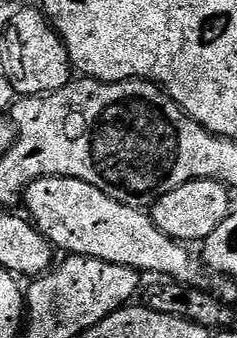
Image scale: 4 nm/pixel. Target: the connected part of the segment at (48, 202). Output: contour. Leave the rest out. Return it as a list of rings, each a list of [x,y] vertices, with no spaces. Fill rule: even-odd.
[[[42,177],[37,179],[27,189],[25,194],[26,212],[36,229],[51,242],[56,250],[64,249],[62,252],[77,257],[96,257],[105,259],[105,263],[124,265],[130,269],[137,269],[144,274],[164,273],[164,278],[179,281],[182,285],[204,284],[203,280],[209,277],[208,270],[202,260],[190,253],[186,244],[180,243],[166,237],[160,229],[155,226],[150,212],[142,209],[134,209],[131,205],[117,203],[117,199],[109,199],[105,191],[97,191],[89,183],[72,177]]]

